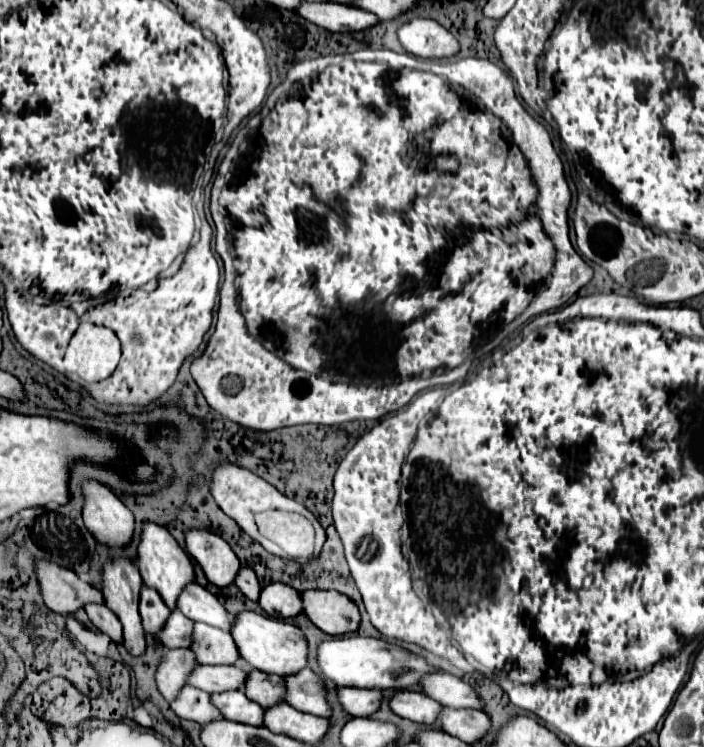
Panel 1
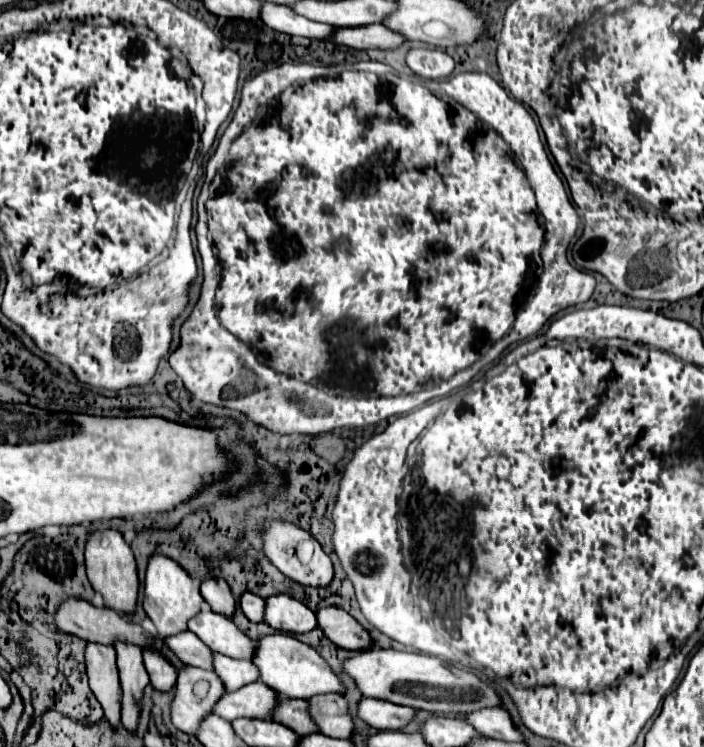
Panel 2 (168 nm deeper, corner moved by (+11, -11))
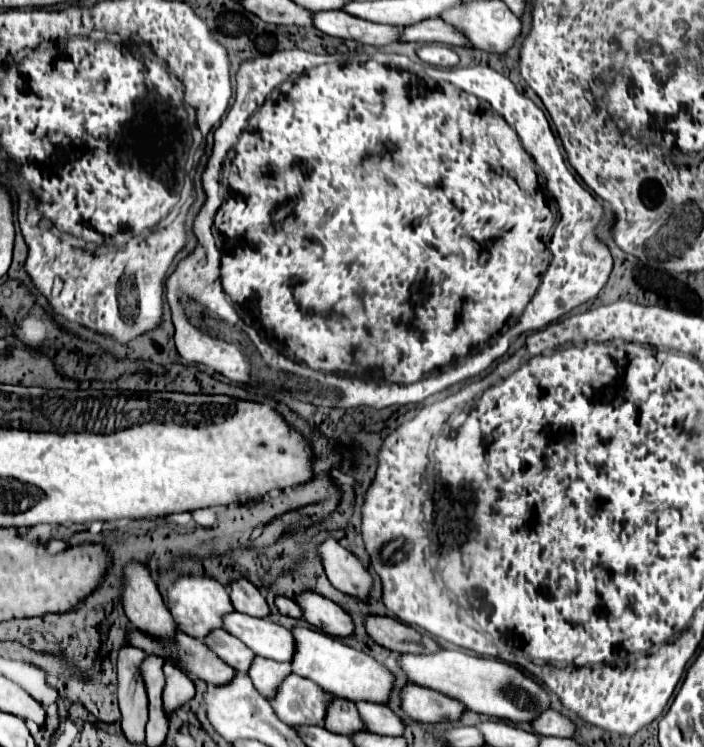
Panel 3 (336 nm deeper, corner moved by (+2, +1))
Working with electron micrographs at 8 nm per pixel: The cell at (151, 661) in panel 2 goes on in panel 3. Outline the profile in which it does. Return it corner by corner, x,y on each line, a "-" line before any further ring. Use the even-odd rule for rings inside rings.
165,662
163,672
165,672
163,706
165,706
165,712
171,714
173,710
177,710
179,706
183,706
185,702
189,702
195,696
195,686
193,686
191,678
175,664

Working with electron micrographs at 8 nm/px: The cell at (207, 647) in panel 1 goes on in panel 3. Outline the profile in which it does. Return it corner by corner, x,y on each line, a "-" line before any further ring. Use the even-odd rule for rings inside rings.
255,656
247,674
249,674
253,686
263,696
271,696
273,694
273,688
277,688
277,684
287,674
291,674
291,668
289,668
287,662
275,662
275,660
269,660
269,658

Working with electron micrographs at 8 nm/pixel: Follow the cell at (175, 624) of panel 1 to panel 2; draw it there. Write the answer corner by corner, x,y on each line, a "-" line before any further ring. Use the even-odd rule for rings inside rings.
190,630
170,636
164,642
184,664
212,670
212,650
206,644
202,646
202,640
194,636

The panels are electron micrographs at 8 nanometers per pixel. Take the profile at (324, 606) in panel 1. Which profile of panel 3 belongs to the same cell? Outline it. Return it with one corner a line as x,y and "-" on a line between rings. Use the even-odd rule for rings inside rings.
367,614
363,616
363,626
371,640
393,652
433,652
433,648
439,648
429,636
423,636
389,616

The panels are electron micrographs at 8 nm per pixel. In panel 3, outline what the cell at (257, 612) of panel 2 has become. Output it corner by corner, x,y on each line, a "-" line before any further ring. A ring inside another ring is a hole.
275,596
275,608
279,614
283,616
291,616
291,618
301,618
301,608
297,608
297,604
291,598
285,596

